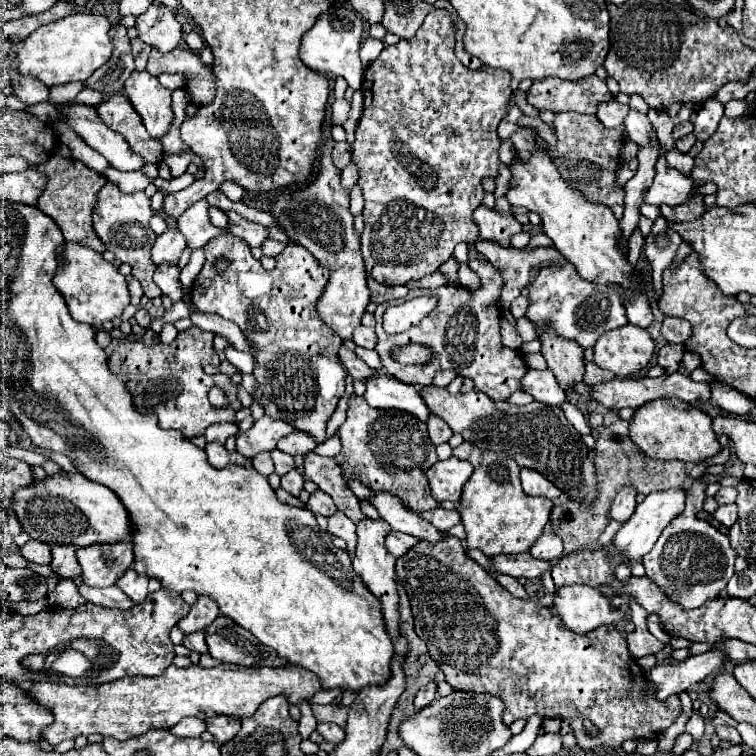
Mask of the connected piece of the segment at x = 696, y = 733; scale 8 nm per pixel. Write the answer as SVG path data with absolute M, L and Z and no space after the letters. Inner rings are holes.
M693 710L693 712L691 712L691 718L689 718L685 730L687 730L694 739L700 739L701 736L703 736L705 720L703 720L703 716L701 716L699 710Z

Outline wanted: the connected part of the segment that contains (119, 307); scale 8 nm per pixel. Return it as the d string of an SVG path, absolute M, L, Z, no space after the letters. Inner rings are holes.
M73 242L65 244L63 252L65 252L65 266L57 272L53 284L63 294L71 316L77 322L85 322L95 328L101 328L101 324L107 320L121 318L125 306L129 306L129 290L127 290L127 280L125 276L119 274L117 266L107 262L95 250Z

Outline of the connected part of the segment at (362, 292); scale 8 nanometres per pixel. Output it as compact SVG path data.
M329 140L321 146L319 172L311 184L289 186L275 198L273 216L285 226L287 236L307 248L331 270L325 292L317 302L317 314L329 328L333 328L333 332L337 332L339 338L351 338L369 304L369 288L359 250L359 236L353 230L353 216L349 212L349 194L341 186L341 170L331 162L333 144L335 142Z

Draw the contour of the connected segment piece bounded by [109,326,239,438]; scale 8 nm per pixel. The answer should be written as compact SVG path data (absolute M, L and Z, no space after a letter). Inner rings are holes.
M191 326L185 332L179 332L177 338L171 344L147 344L143 338L129 338L129 342L119 344L113 354L109 356L109 370L115 376L125 378L125 386L129 388L131 396L133 396L133 406L137 408L137 412L141 414L157 414L161 418L161 428L173 428L179 430L185 438L193 438L193 436L203 436L205 428L209 428L211 424L217 422L235 422L235 408L215 408L209 404L207 400L207 392L211 386L221 386L227 396L229 402L239 402L239 386L231 380L231 376L221 374L221 372L209 372L213 366L219 366L219 356L213 350L213 334L199 330L197 326Z

